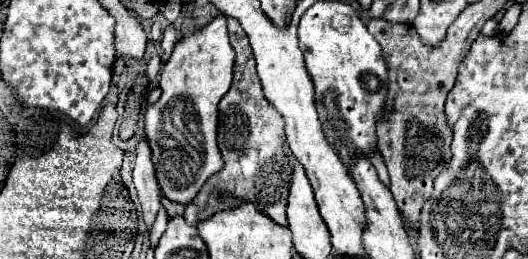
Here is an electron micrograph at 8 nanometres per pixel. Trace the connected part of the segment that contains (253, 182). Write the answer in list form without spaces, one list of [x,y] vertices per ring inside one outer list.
[[[227,16],[227,30],[231,46],[235,50],[235,78],[233,88],[223,96],[219,104],[219,148],[225,166],[219,174],[213,174],[197,198],[185,208],[185,222],[197,226],[197,222],[211,218],[221,210],[229,210],[243,202],[251,202],[259,212],[267,214],[279,226],[287,226],[287,190],[291,182],[291,160],[283,154],[285,130],[283,116],[267,102],[261,82],[257,78],[253,50],[247,34],[235,18]]]

